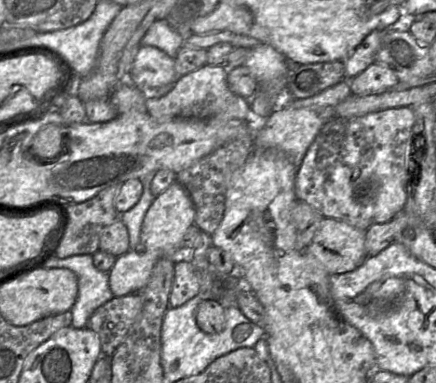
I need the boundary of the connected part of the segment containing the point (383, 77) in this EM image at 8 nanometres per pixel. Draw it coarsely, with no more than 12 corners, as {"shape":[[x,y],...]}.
{"shape":[[374,62],[349,80],[353,94],[387,90],[399,79]]}

